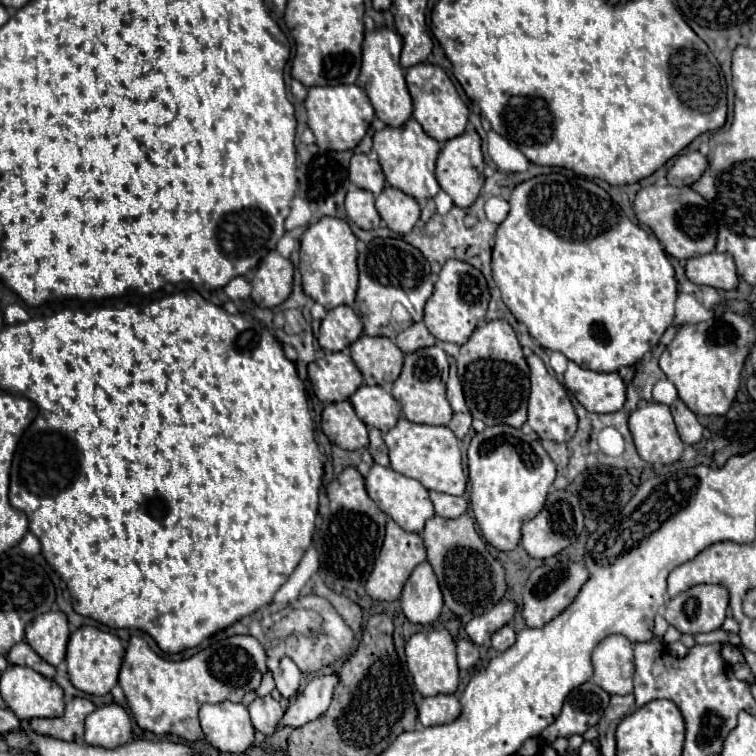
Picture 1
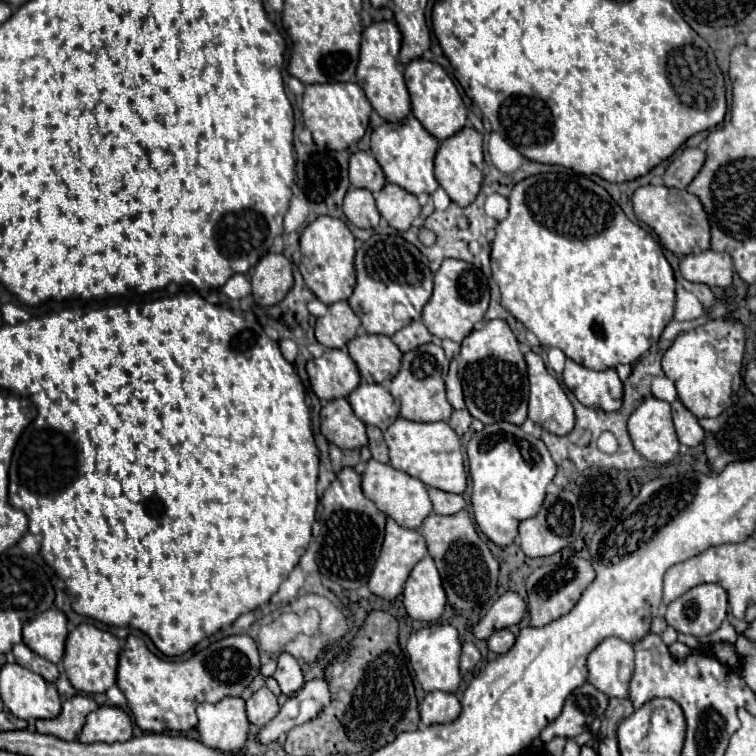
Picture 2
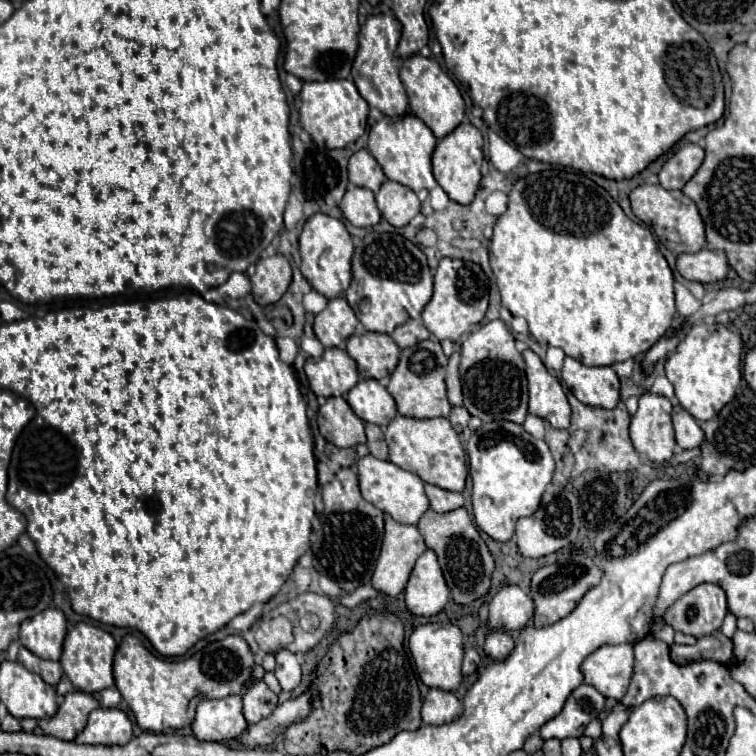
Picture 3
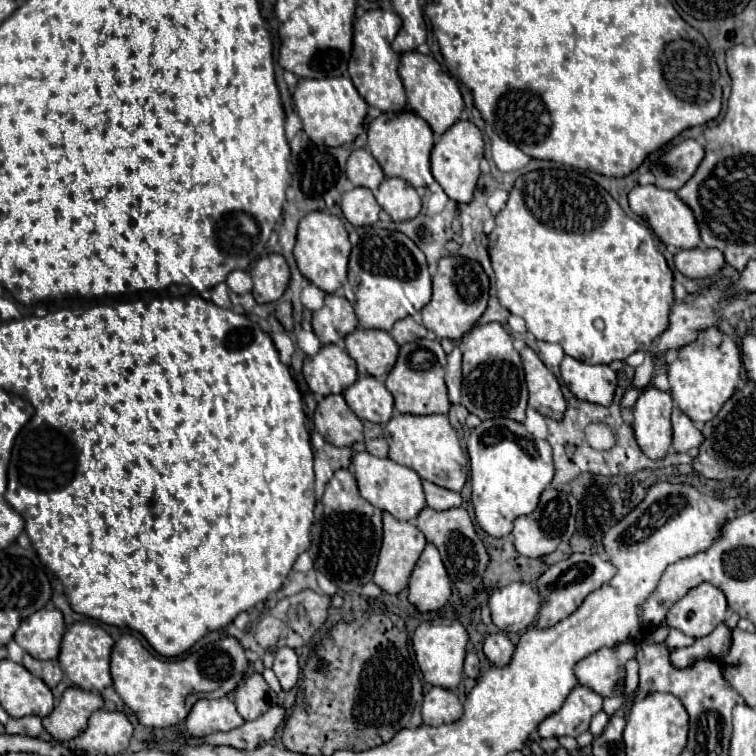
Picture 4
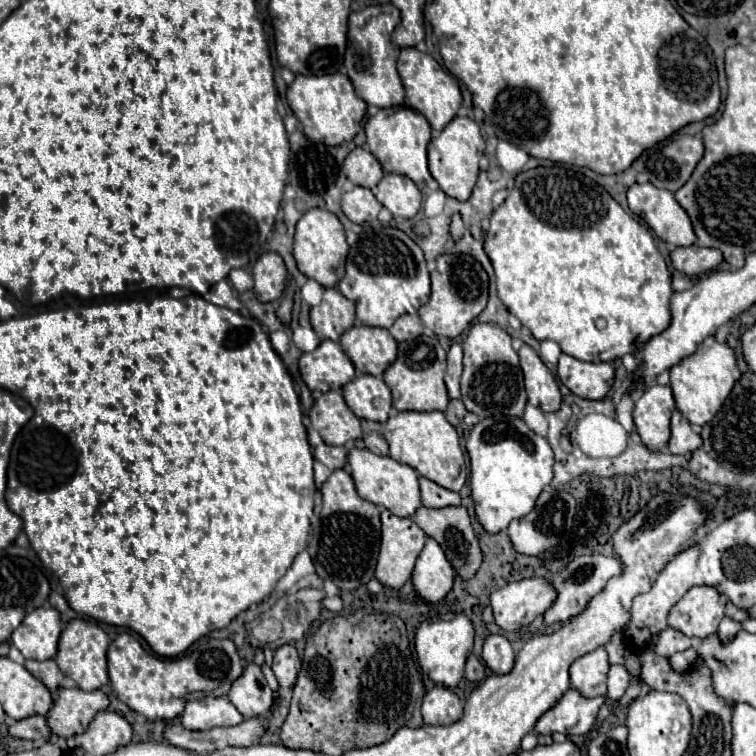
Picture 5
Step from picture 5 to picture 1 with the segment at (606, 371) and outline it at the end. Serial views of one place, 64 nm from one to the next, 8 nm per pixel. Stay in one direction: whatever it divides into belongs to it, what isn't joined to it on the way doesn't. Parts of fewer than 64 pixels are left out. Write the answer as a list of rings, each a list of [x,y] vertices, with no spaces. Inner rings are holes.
[[[568,362],[564,386],[590,412],[618,412],[626,400],[626,386],[618,372],[594,372]]]

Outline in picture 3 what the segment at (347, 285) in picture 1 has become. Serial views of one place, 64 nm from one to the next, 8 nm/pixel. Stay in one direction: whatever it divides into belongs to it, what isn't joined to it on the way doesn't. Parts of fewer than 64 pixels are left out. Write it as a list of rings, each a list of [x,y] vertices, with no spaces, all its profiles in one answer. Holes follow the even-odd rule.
[[[314,214],[304,222],[302,234],[300,234],[300,270],[304,274],[304,278],[310,282],[310,286],[314,290],[318,290],[320,294],[324,294],[328,300],[340,296],[346,288],[348,288],[348,280],[352,280],[352,238],[346,230],[346,226],[342,224],[342,220],[332,218],[328,214]]]

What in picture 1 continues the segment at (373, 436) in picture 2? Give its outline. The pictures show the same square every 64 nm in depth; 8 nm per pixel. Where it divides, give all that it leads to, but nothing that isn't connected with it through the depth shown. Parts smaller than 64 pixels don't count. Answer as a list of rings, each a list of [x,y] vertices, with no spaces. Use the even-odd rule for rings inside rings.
[[[370,428],[370,444],[368,444],[368,450],[374,458],[374,462],[382,464],[382,466],[390,466],[390,460],[388,460],[388,448],[382,440],[382,432],[378,428]]]

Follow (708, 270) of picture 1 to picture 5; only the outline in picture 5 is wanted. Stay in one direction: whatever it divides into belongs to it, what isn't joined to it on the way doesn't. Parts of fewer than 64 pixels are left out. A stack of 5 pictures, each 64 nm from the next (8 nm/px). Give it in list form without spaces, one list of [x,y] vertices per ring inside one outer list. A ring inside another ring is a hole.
[[[696,244],[680,246],[670,252],[672,266],[686,276],[706,274],[714,270],[722,260],[722,252],[716,252],[716,248],[702,248]]]

